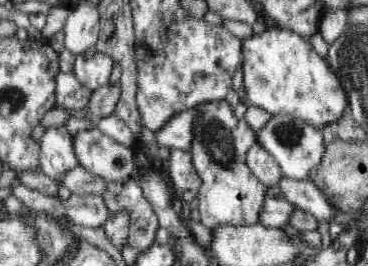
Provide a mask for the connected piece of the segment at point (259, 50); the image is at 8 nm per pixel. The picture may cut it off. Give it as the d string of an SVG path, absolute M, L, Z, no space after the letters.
M276 26L243 39L244 86L248 103L272 116L290 115L313 128L323 129L339 121L348 110L347 92L328 61L313 49L309 40Z

